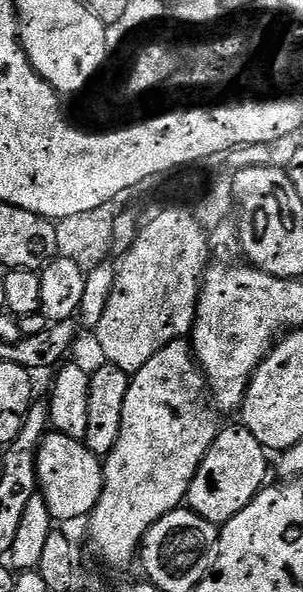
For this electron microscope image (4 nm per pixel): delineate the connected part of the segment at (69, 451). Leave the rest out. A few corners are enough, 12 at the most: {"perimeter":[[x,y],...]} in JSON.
{"perimeter":[[47,432],[34,472],[55,522],[89,518],[102,461]]}

